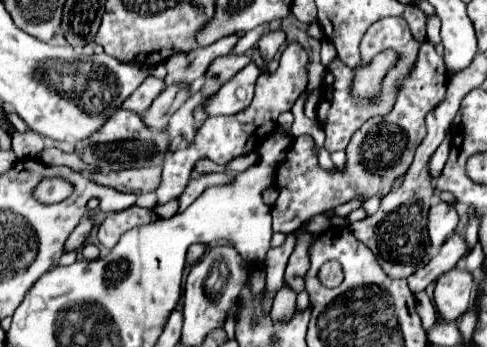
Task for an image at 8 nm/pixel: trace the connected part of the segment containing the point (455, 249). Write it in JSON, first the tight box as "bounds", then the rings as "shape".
{"bounds":[409,232,469,294],"shape":[[[457,232],[443,244],[443,248],[439,250],[439,254],[435,254],[431,258],[431,262],[423,268],[419,268],[419,272],[415,272],[409,278],[409,288],[413,294],[425,290],[433,280],[437,280],[441,274],[453,270],[457,266],[457,262],[469,252],[467,240],[463,236],[459,236]]]}

